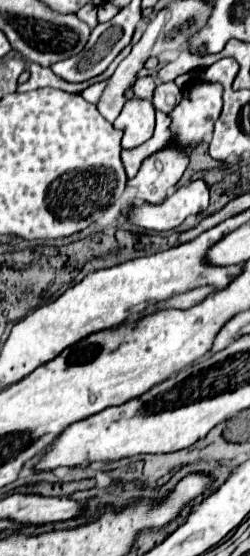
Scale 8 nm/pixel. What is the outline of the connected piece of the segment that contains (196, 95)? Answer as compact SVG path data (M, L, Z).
M190 83L184 89L182 103L170 113L170 129L176 133L178 143L200 143L212 133L214 121L222 111L222 85L220 83Z

